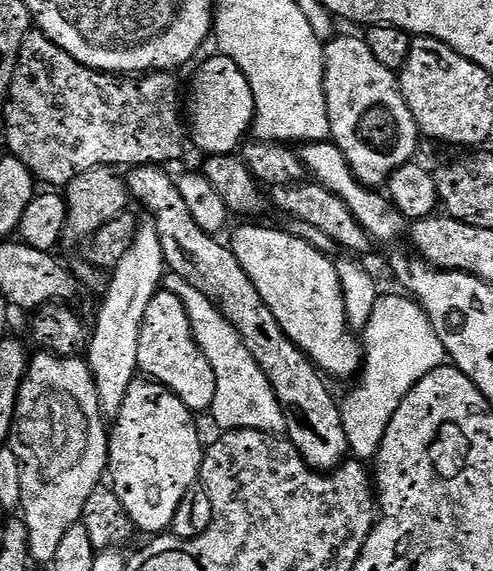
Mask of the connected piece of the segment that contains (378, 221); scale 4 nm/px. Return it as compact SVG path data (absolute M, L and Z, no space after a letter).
M313 140L305 143L303 147L299 149L299 153L305 169L307 169L311 175L312 172L316 175L313 176L315 183L326 186L334 194L338 194L338 196L350 206L352 213L358 218L358 222L373 238L377 241L392 240L395 236L402 235L403 232L405 235L406 219L402 213L399 212L387 195L367 188L365 184L360 183L360 181L356 179L356 175L354 175L352 168L346 162L342 150L335 142Z

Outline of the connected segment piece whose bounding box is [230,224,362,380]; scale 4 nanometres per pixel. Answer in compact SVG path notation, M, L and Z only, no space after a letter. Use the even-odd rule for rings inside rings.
M244 224L236 233L233 234L232 240L230 239L230 247L232 252L240 262L242 262L242 268L250 274L250 278L254 282L256 289L274 314L274 318L278 318L278 322L289 338L292 339L297 346L303 350L306 355L312 359L313 364L320 369L321 373L327 374L329 377L337 376L338 379L344 380L347 376L355 377L362 368L362 344L358 339L357 333L353 332L348 326L348 315L346 314L346 306L344 305L344 291L340 285L340 279L336 273L336 265L329 259L325 253L321 252L319 248L313 246L307 239L299 240L296 236L291 236L288 232L279 232L276 228L259 228L256 224Z

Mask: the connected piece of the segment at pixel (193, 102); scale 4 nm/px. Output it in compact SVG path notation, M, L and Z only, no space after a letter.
M215 55L202 63L194 76L192 92L186 98L186 114L191 141L193 138L204 154L223 156L235 153L247 130L253 127L255 104L249 80L238 64L229 56Z

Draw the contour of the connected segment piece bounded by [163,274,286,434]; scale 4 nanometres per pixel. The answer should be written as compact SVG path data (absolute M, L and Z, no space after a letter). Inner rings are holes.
M168 274L165 275L163 287L175 293L187 305L196 341L216 374L216 393L210 416L216 419L217 429L253 428L259 432L283 433L286 428L286 409L276 397L276 391L263 369L244 344L243 337L236 332L235 325L189 280Z

